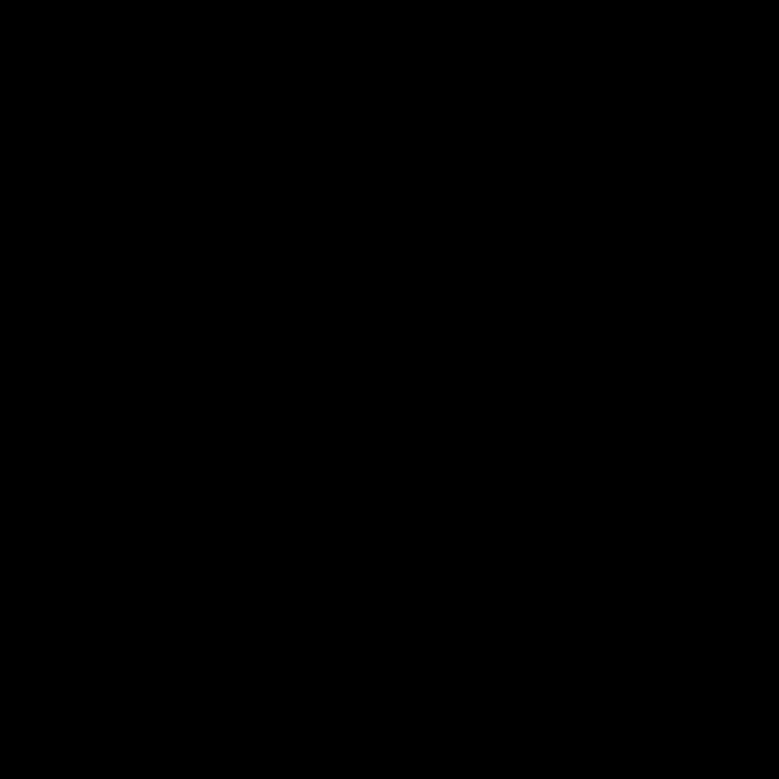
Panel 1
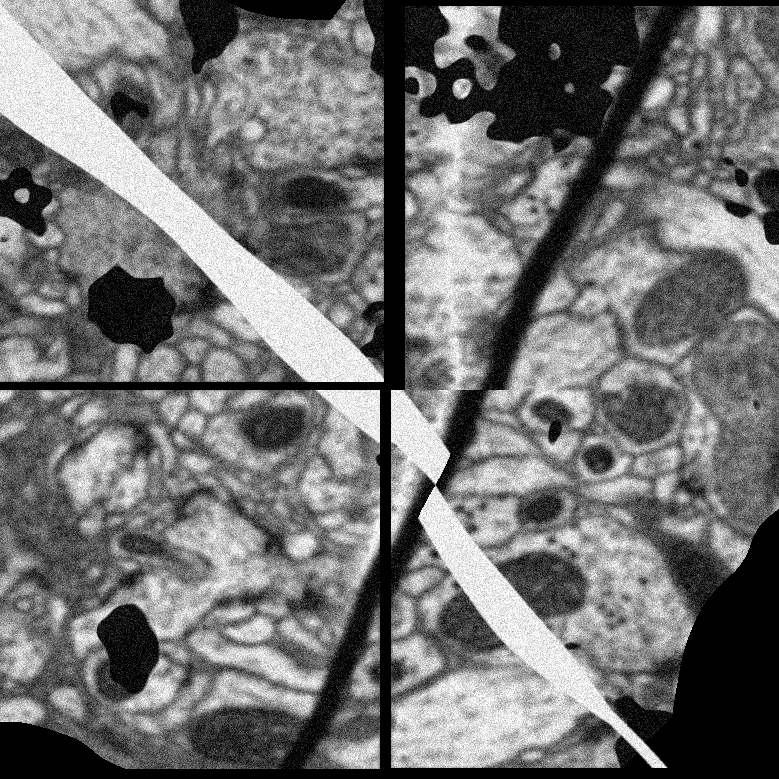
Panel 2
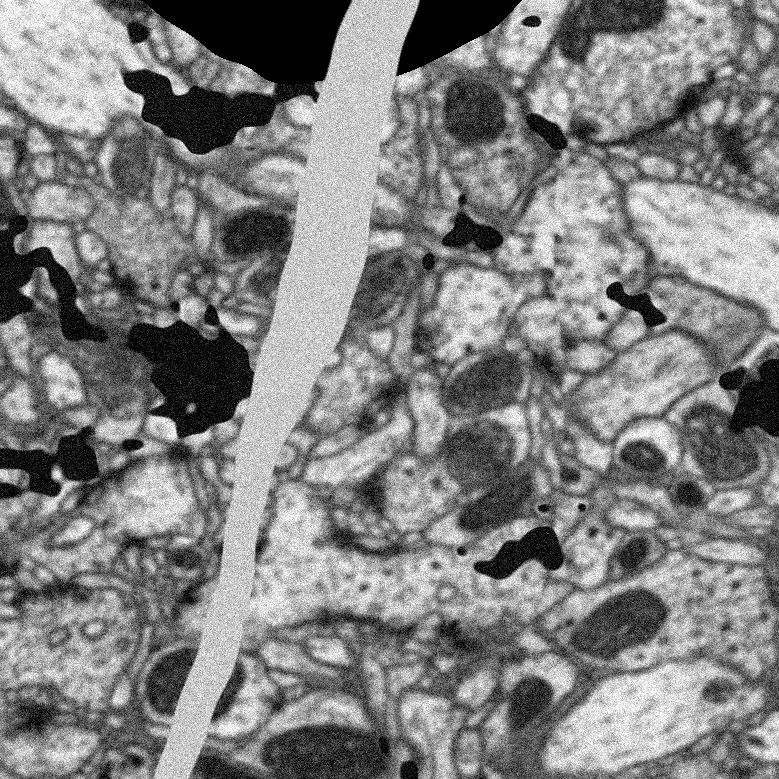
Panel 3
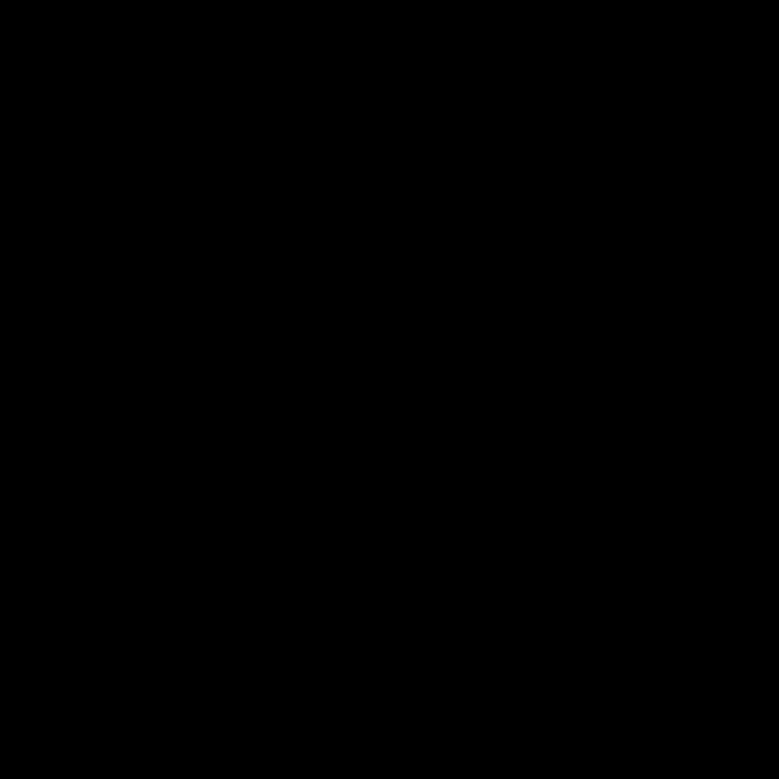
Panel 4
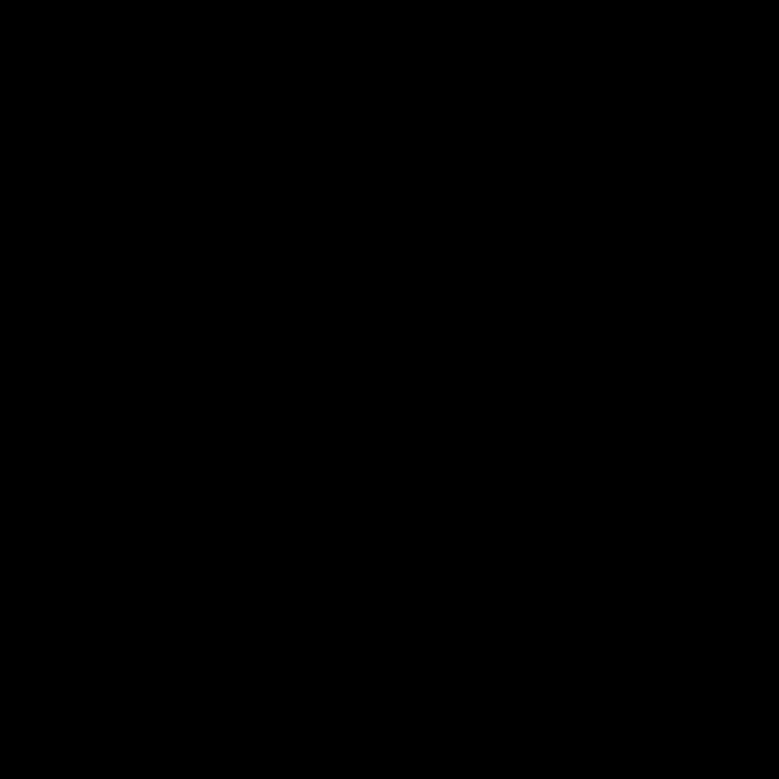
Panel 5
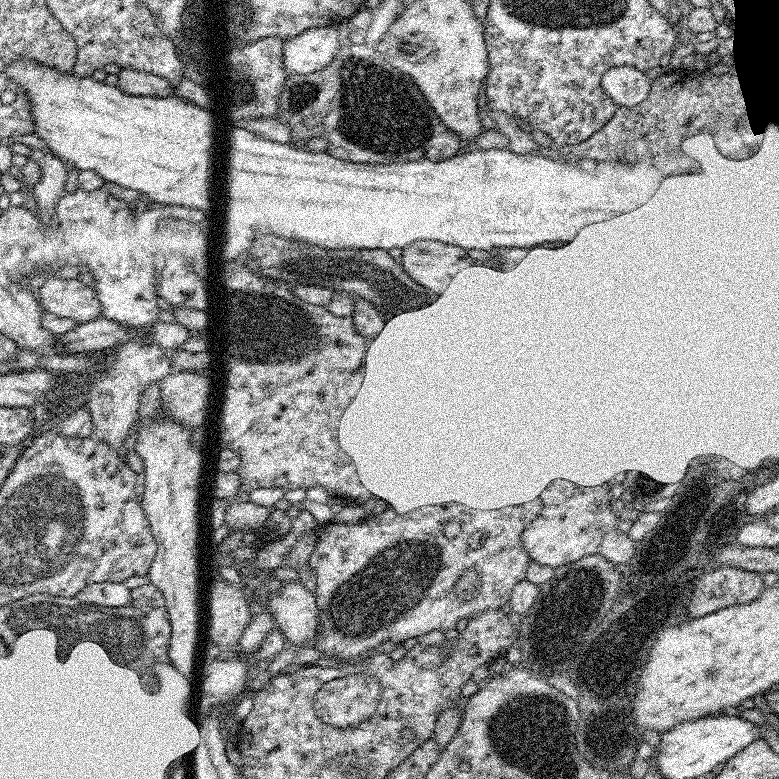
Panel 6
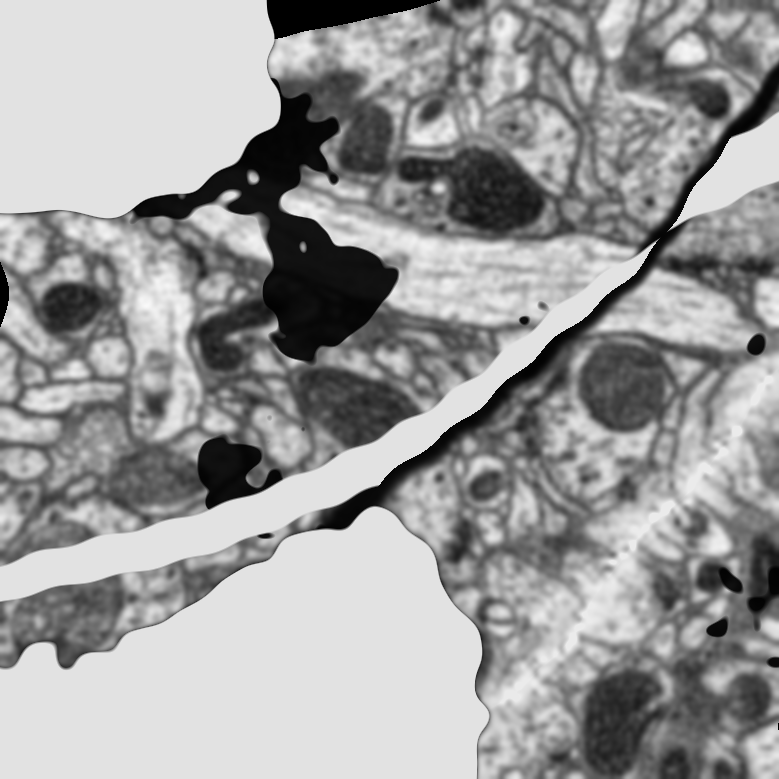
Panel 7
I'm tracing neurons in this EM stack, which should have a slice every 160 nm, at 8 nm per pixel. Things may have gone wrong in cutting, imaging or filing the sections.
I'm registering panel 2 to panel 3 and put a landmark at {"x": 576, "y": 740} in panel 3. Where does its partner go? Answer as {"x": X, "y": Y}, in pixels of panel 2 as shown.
{"x": 436, "y": 729}

